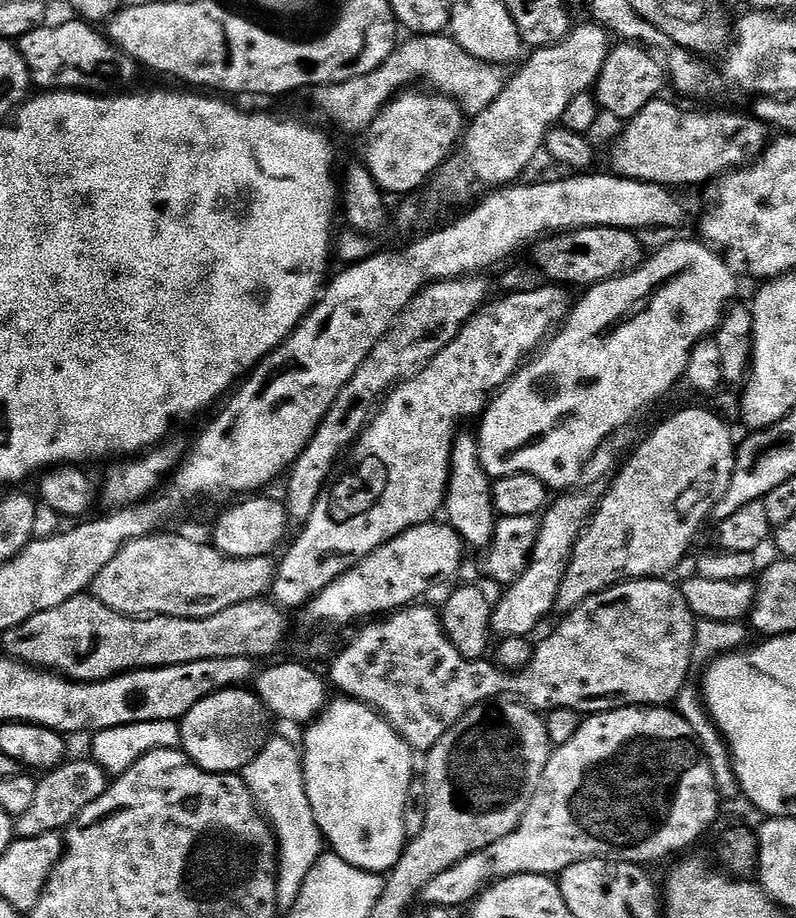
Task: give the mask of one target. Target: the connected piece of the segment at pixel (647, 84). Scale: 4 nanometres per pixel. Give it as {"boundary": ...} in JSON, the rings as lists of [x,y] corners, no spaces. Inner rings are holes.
{"boundary":[[[620,42],[608,53],[600,76],[596,79],[594,95],[597,105],[607,115],[609,112],[614,119],[620,120],[619,122],[627,122],[634,119],[651,100],[657,99],[663,93],[660,92],[663,88],[666,88],[663,63],[647,48]]]}

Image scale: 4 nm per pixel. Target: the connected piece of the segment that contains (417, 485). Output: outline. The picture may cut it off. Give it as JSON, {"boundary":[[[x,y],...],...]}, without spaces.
{"boundary":[[[564,286],[548,287],[552,288],[532,288],[529,292],[512,290],[501,300],[489,299],[417,376],[397,384],[384,397],[360,439],[343,457],[342,467],[333,471],[318,494],[310,518],[303,521],[301,528],[304,529],[300,537],[292,545],[287,545],[288,553],[278,560],[270,596],[281,609],[303,609],[325,586],[351,570],[365,556],[398,534],[429,523],[435,517],[432,515],[441,511],[444,486],[448,482],[448,455],[452,453],[452,437],[458,431],[456,420],[479,417],[487,408],[490,397],[521,371],[522,365],[529,359],[527,356],[532,351],[533,355],[566,319],[570,308],[569,289]]]}

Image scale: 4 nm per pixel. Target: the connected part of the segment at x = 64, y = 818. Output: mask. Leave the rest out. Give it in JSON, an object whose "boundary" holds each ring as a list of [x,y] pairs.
{"boundary":[[[71,760],[45,771],[37,779],[37,790],[31,805],[14,820],[14,832],[19,839],[38,838],[38,834],[67,829],[72,820],[78,818],[78,814],[82,814],[86,806],[90,806],[90,802],[102,798],[102,794],[108,789],[109,776],[93,760]]]}

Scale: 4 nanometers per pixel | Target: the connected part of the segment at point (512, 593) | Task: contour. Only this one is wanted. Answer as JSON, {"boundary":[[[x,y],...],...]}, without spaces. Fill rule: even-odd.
{"boundary":[[[580,491],[557,495],[560,497],[557,500],[555,497],[539,517],[540,529],[528,558],[528,565],[513,584],[507,585],[501,591],[504,593],[501,594],[500,601],[492,604],[492,631],[497,637],[509,640],[519,636],[531,637],[532,631],[548,615],[553,615],[568,559],[572,556],[578,538],[584,533],[584,527],[588,525],[598,507],[595,499],[591,500],[586,493]]]}

